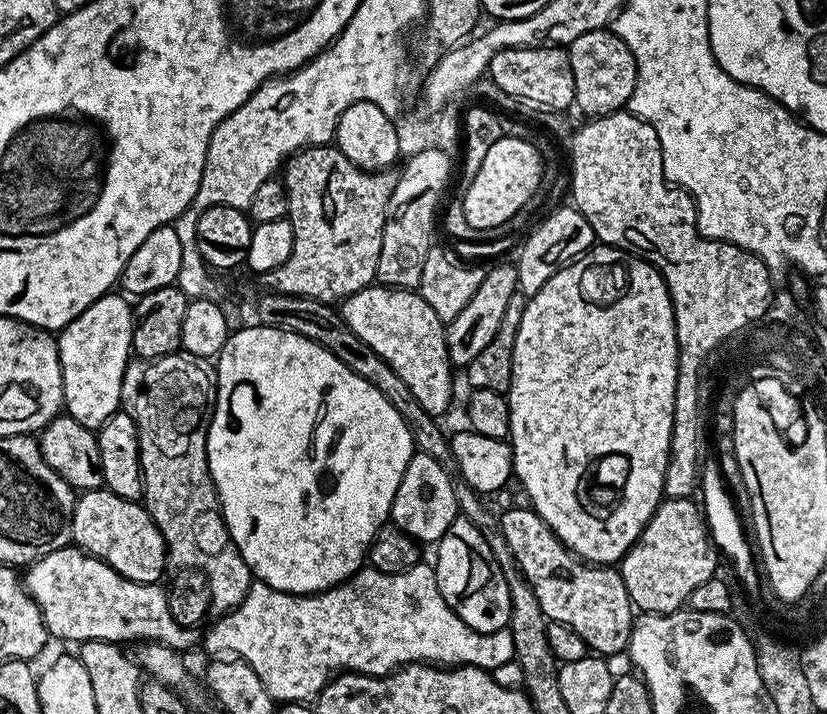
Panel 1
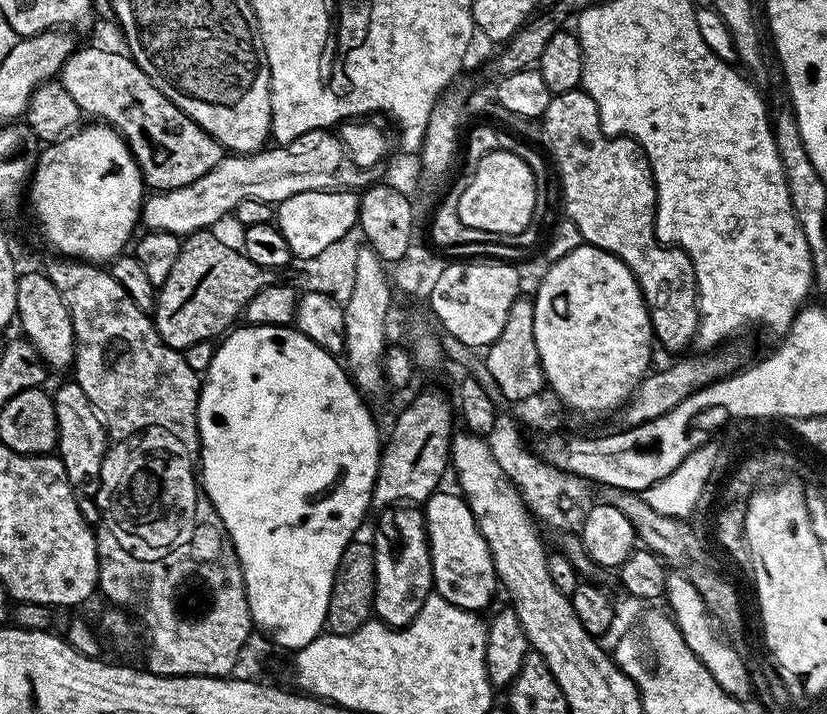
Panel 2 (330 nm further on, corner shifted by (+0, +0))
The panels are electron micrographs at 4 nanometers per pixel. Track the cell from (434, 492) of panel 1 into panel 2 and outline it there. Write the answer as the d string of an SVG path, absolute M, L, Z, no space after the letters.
M393 506L379 513L380 529L376 532L376 593L374 594L375 619L389 628L404 628L422 610L424 599L433 591L432 555L428 549L428 530L424 526L424 514L416 506Z

